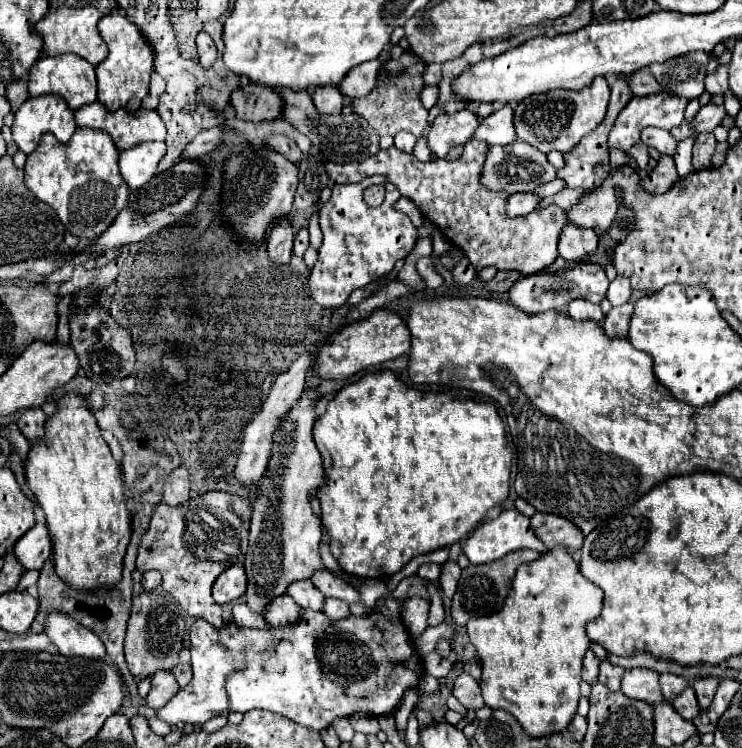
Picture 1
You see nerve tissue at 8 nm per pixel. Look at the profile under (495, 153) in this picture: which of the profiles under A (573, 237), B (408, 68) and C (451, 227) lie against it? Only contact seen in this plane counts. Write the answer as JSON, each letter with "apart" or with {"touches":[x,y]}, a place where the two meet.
{"A":"apart","B":"apart","C":{"touches":[481,173]}}

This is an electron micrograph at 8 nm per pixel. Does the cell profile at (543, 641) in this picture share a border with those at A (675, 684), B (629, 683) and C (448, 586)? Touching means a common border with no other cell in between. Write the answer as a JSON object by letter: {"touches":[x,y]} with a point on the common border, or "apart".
{"A":"apart","B":"apart","C":"apart"}

